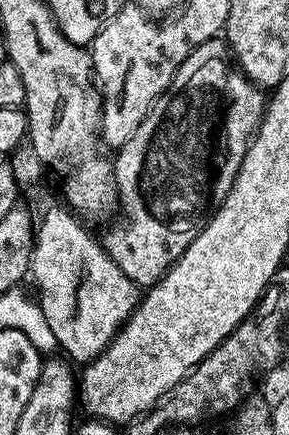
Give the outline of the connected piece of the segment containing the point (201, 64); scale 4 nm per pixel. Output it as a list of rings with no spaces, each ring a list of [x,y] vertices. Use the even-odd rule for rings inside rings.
[[[217,36],[205,43],[201,43],[201,47],[194,49],[189,55],[189,59],[185,59],[185,63],[181,63],[181,67],[177,71],[177,75],[173,75],[169,87],[153,103],[153,107],[145,115],[145,119],[137,127],[137,131],[133,131],[129,143],[125,143],[114,154],[113,172],[115,174],[115,187],[119,191],[121,217],[123,213],[124,219],[127,220],[127,225],[119,225],[116,229],[109,230],[104,237],[101,237],[101,244],[113,259],[113,263],[117,263],[117,267],[121,271],[125,271],[125,275],[130,281],[135,282],[136,286],[150,287],[156,281],[161,280],[167,274],[167,270],[174,265],[175,260],[189,247],[189,243],[193,243],[193,239],[197,239],[197,235],[202,231],[204,225],[207,224],[207,218],[223,202],[225,195],[229,195],[229,191],[237,179],[237,171],[245,159],[245,151],[250,147],[251,138],[254,137],[255,130],[259,127],[259,121],[263,117],[263,110],[265,108],[264,90],[252,85],[250,79],[240,69],[232,67],[229,64],[228,57],[227,42],[222,36]]]

